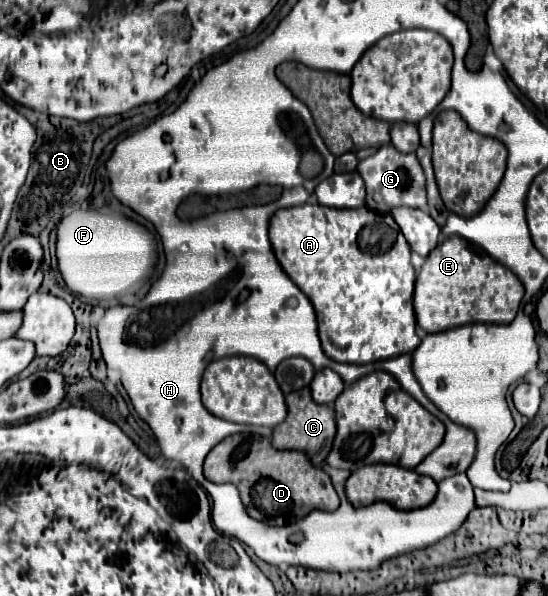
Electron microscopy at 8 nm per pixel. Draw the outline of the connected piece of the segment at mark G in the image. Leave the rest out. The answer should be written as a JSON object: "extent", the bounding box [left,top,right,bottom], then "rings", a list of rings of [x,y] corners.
{"extent":[357,144,427,212],"rings":[[[385,144],[377,150],[377,154],[365,158],[359,162],[357,172],[361,174],[367,198],[365,206],[373,212],[389,212],[397,206],[409,206],[409,208],[421,208],[427,210],[427,198],[425,198],[425,176],[421,170],[421,164],[417,162],[415,154],[401,154],[391,144]]]}

